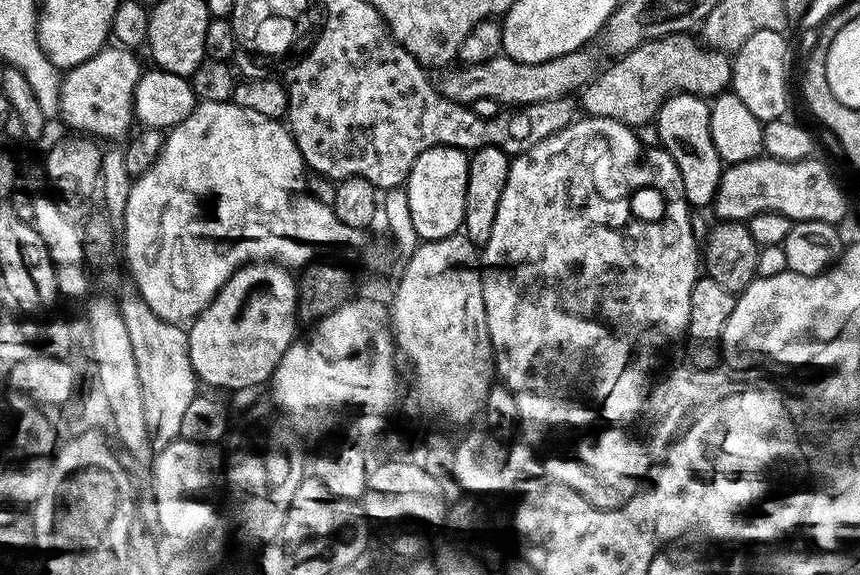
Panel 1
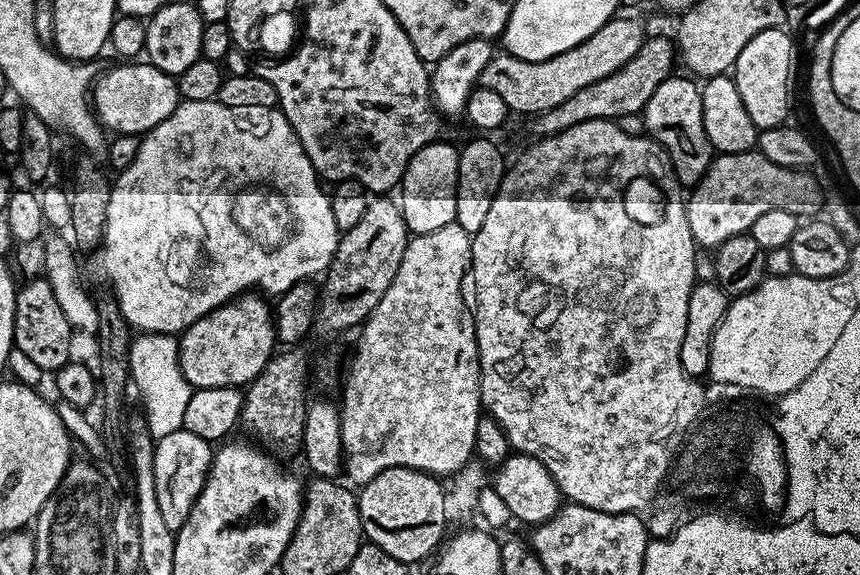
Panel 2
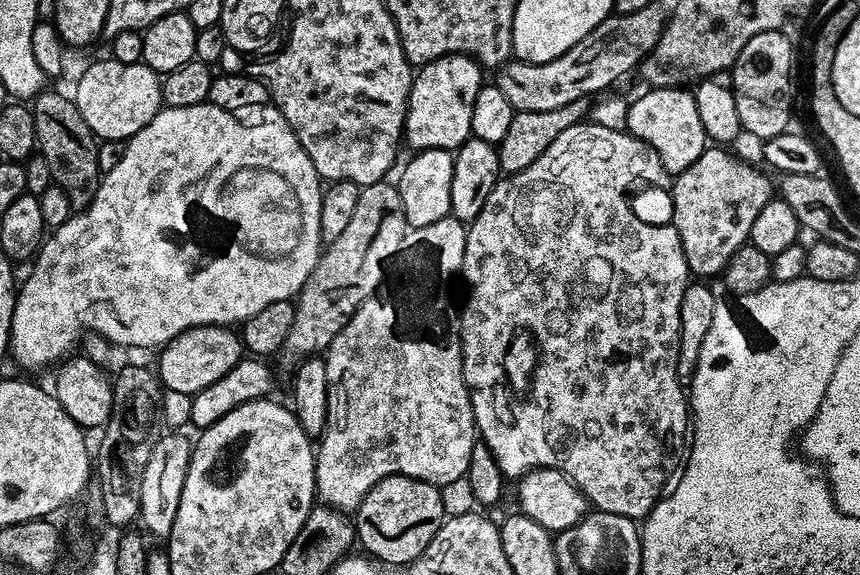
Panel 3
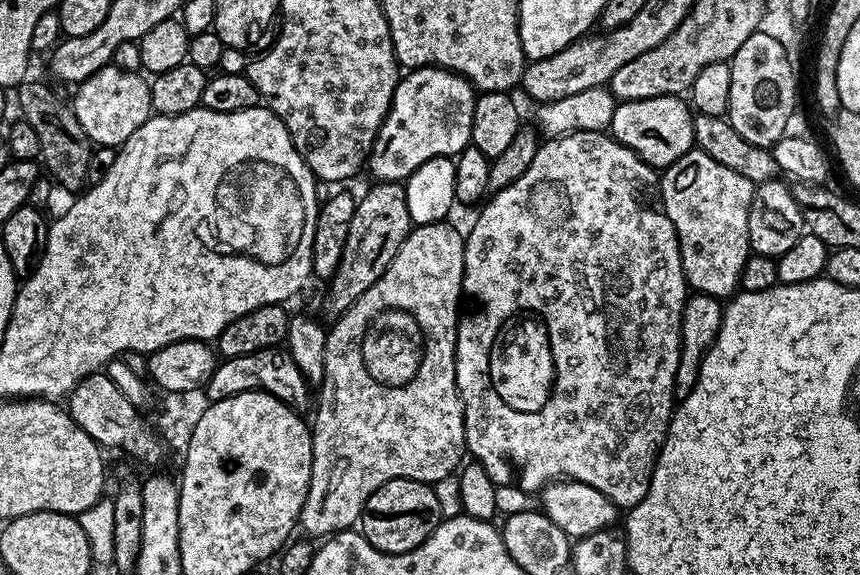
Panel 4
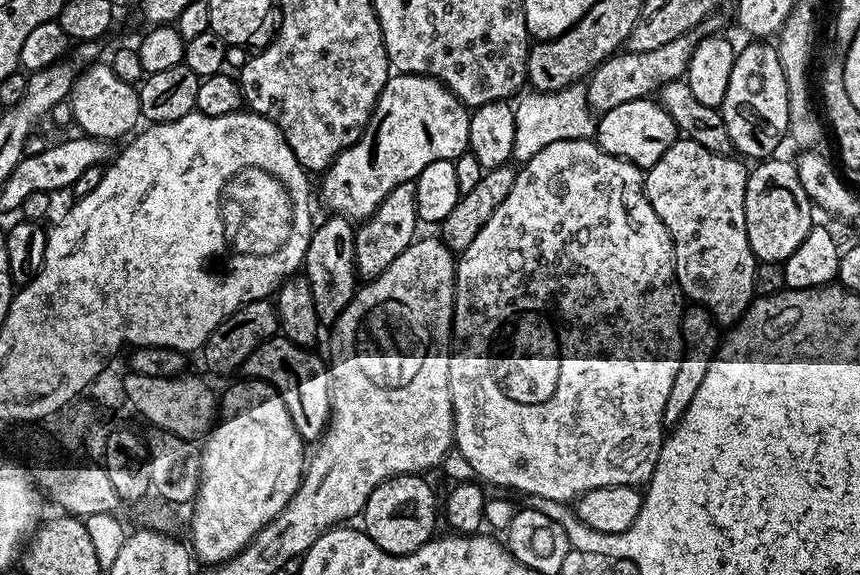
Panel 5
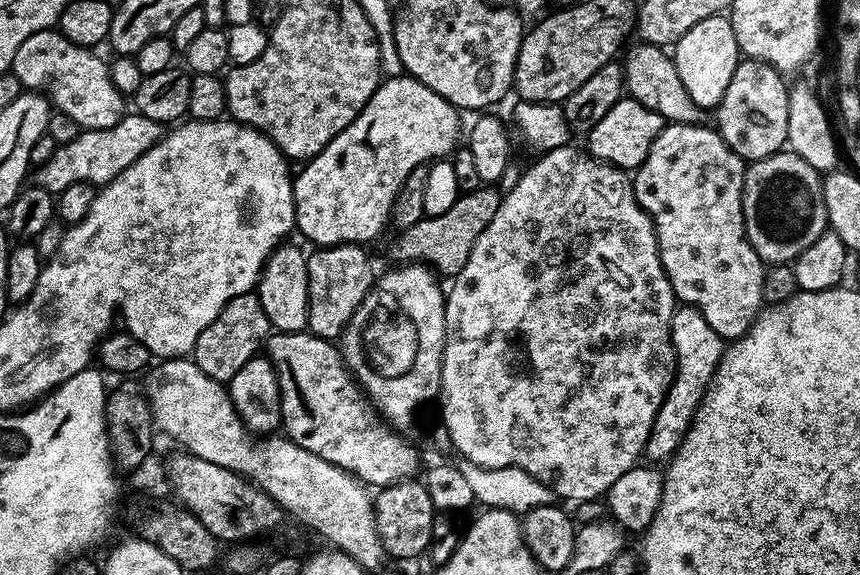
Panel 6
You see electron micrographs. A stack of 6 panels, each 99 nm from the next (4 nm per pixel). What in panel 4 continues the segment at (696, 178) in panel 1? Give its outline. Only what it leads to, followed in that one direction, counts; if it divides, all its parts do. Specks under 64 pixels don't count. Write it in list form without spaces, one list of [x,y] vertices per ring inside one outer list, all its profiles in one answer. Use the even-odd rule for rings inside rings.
[[[655,96],[645,100],[626,100],[617,103],[613,114],[610,135],[622,146],[634,150],[640,160],[647,162],[653,170],[663,170],[669,168],[682,154],[693,151],[696,139],[694,138],[694,126],[692,118],[693,109],[687,103],[683,104],[680,96]]]

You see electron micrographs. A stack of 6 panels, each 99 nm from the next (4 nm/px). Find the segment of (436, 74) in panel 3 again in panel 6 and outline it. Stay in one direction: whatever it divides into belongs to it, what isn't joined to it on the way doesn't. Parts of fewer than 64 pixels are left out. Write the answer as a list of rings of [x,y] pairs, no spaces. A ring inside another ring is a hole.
[[[401,74],[398,76],[389,76],[374,90],[374,94],[370,98],[370,102],[366,102],[364,109],[358,114],[358,118],[354,118],[354,122],[350,122],[350,126],[346,126],[346,130],[342,130],[342,134],[338,134],[327,146],[323,148],[313,160],[307,161],[303,165],[304,168],[294,176],[292,185],[292,193],[296,199],[296,228],[308,240],[313,240],[316,246],[331,246],[333,244],[359,244],[367,245],[367,240],[372,240],[380,231],[383,230],[384,224],[389,223],[392,215],[392,207],[396,201],[396,195],[400,193],[400,188],[406,182],[406,178],[415,168],[427,165],[433,158],[444,158],[449,155],[457,147],[458,141],[461,139],[462,128],[460,132],[460,116],[461,113],[450,102],[446,102],[446,98],[442,98],[442,94],[434,94],[434,90],[430,90],[430,86],[426,86],[422,82],[415,80],[413,76]]]

